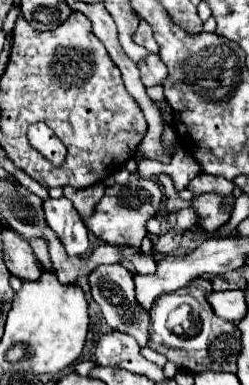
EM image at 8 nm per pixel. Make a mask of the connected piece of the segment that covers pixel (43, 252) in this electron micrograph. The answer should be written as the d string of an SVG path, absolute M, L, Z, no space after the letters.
M34 238L29 241L36 257L41 261L42 266L48 271L52 271L52 273L56 274L55 269L52 266L52 262L50 261L50 255L48 252L48 247L46 242L42 238Z

